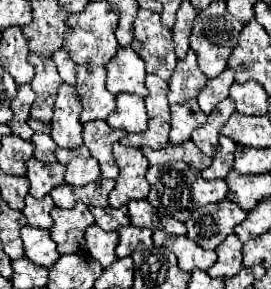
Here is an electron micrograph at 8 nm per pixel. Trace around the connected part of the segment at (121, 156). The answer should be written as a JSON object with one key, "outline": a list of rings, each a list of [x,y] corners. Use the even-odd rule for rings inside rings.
{"outline":[[[120,142],[114,144],[114,158],[120,166],[120,174],[116,178],[116,186],[110,192],[110,206],[120,208],[130,200],[142,200],[148,196],[150,186],[144,178],[150,162],[138,148],[122,146]]]}

